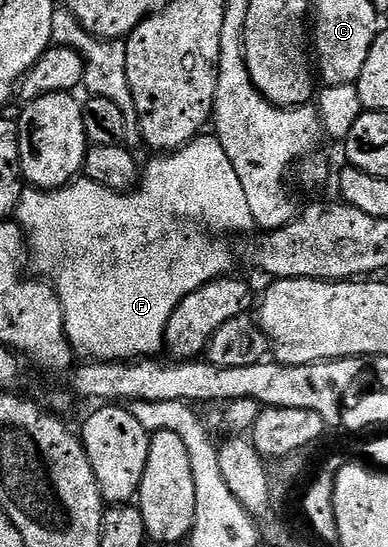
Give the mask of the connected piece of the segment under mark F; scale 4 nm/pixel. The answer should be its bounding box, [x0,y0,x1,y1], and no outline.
[16,135,254,362]

